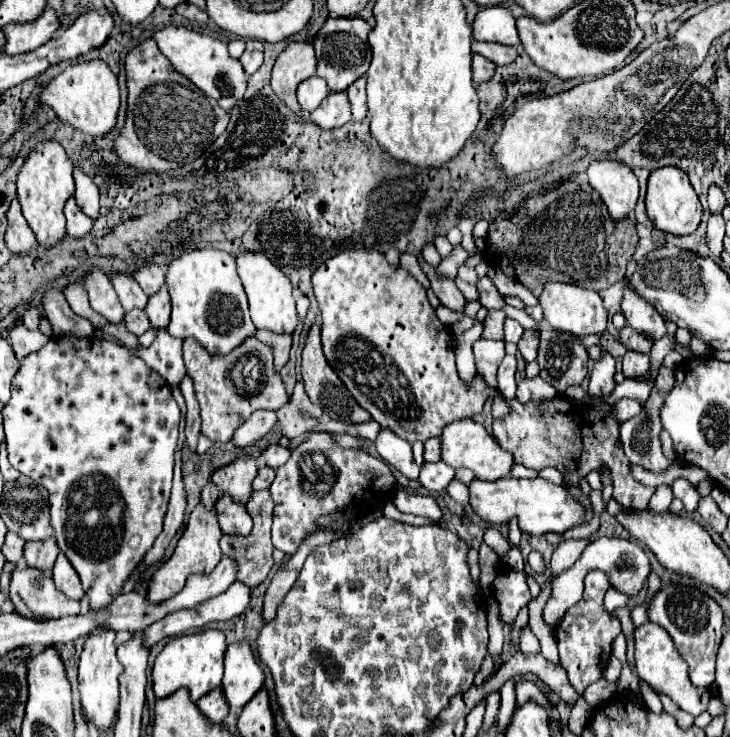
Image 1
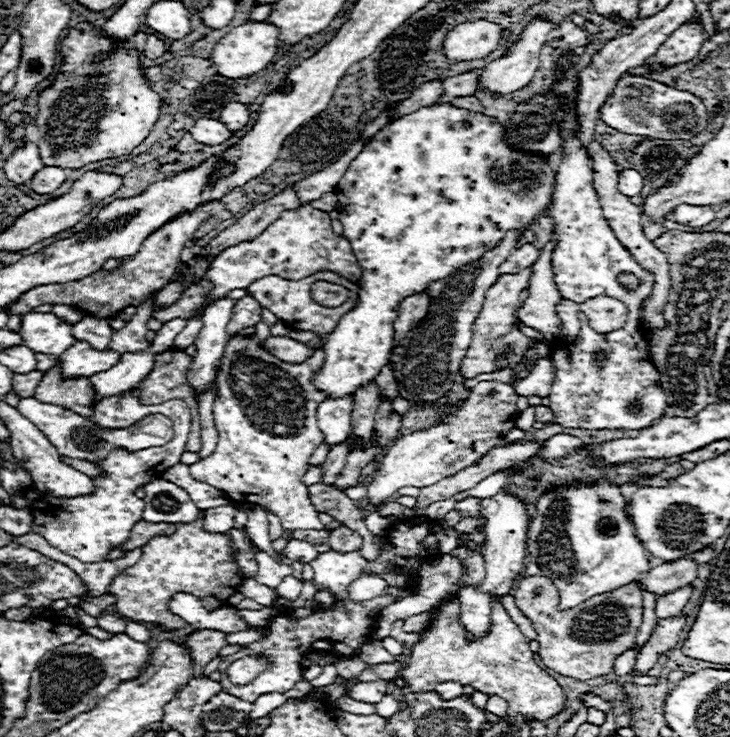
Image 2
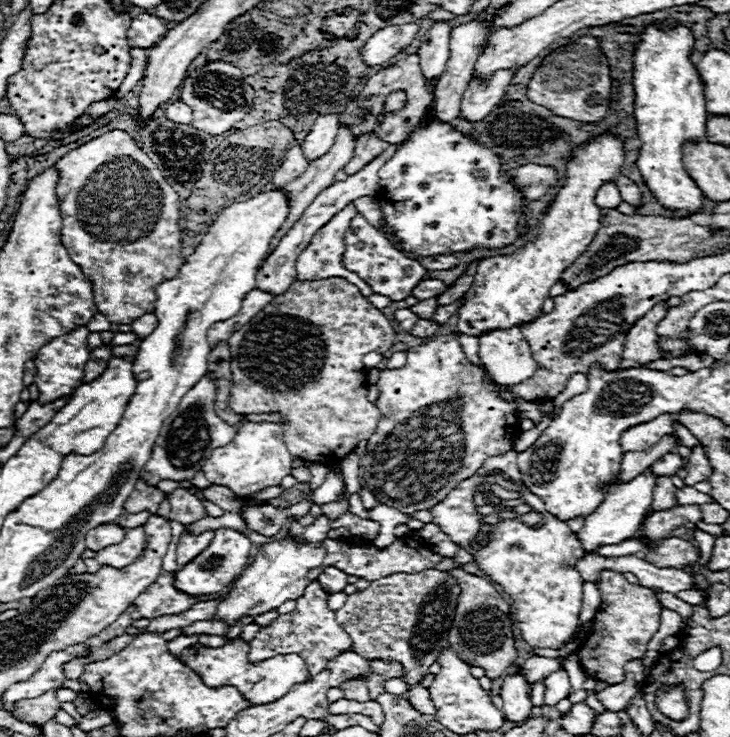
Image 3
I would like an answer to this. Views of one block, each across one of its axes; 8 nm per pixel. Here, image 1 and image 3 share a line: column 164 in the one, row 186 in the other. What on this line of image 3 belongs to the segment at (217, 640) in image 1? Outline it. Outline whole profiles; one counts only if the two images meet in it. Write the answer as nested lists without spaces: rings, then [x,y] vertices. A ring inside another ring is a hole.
[[[648,26],[644,30],[642,42],[634,54],[634,118],[636,134],[642,142],[638,154],[638,170],[644,184],[668,210],[682,210],[686,214],[698,212],[702,208],[702,192],[696,182],[688,176],[682,164],[682,146],[686,140],[700,142],[706,134],[706,104],[704,104],[704,84],[698,78],[696,68],[688,62],[692,50],[692,34],[684,26],[656,28]]]

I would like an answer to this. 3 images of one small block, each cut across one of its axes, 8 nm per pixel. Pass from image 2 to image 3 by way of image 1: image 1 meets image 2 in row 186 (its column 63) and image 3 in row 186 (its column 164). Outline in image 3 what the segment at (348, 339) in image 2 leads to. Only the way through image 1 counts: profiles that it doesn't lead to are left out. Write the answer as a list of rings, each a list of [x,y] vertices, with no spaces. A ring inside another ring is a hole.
[[[428,122],[426,126],[420,126],[408,134],[406,146],[402,146],[402,150],[398,150],[398,154],[386,162],[386,168],[382,168],[382,190],[378,190],[376,200],[384,210],[388,226],[404,244],[408,258],[464,252],[474,246],[500,248],[512,244],[524,228],[520,212],[524,206],[524,196],[500,172],[498,158],[494,158],[490,150],[482,150],[482,146],[470,138],[464,138],[450,124],[442,122]]]

